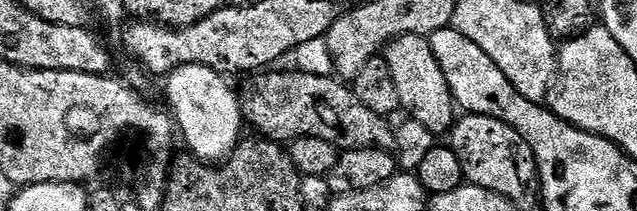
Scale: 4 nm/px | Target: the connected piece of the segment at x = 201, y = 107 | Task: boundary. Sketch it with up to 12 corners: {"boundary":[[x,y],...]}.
{"boundary":[[206,66],[168,75],[188,153],[221,164],[242,141],[238,95]]}

